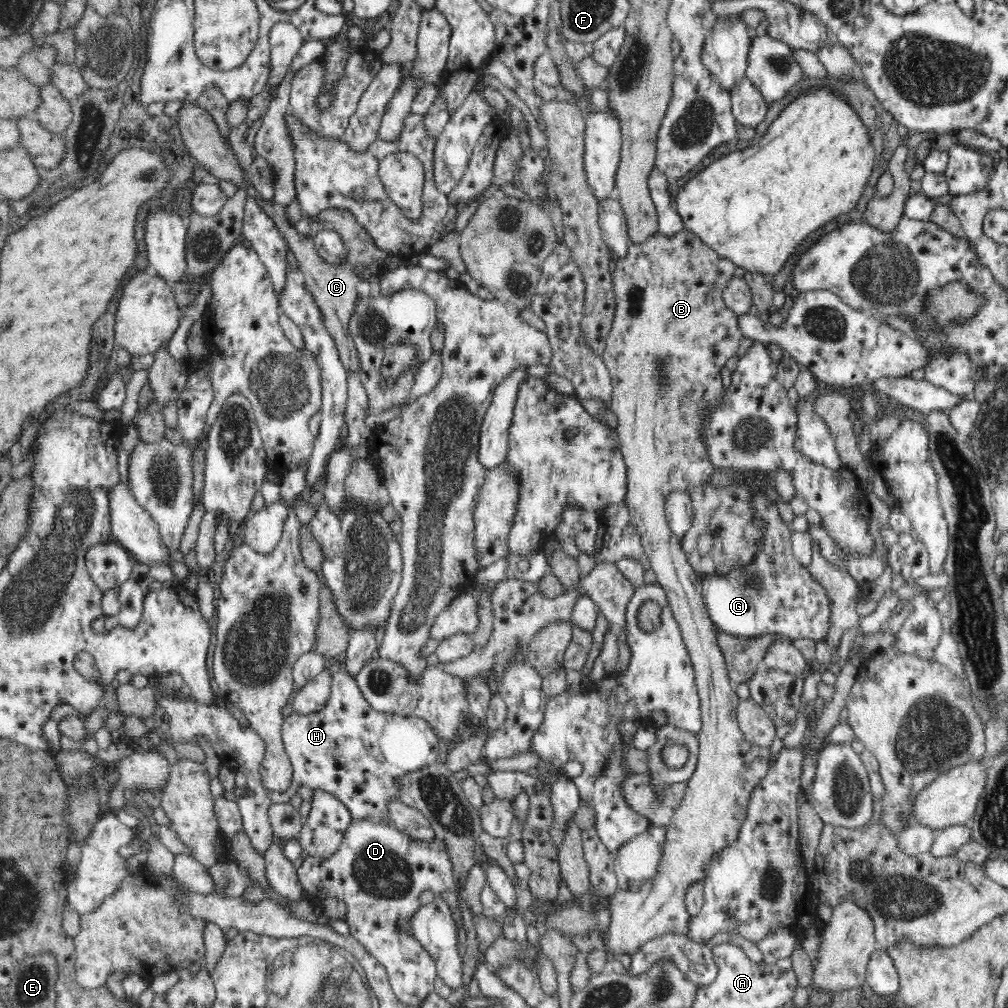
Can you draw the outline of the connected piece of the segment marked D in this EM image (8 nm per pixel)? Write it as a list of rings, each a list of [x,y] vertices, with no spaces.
[[[390,818],[379,822],[353,819],[334,854],[306,854],[306,858],[294,868],[301,886],[301,900],[321,907],[328,898],[342,902],[346,907],[346,923],[352,930],[351,935],[368,952],[381,959],[396,997],[408,1005],[420,1006],[434,991],[436,963],[414,935],[398,929],[399,923],[417,914],[421,908],[420,892],[430,889],[440,896],[441,891],[456,892],[466,884],[466,878],[461,878],[453,869],[440,839],[410,839],[394,826]]]

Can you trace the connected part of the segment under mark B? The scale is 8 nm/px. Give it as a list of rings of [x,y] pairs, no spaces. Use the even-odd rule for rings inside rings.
[[[685,228],[676,234],[672,234],[672,236],[664,236],[658,232],[657,234],[654,234],[654,237],[650,238],[650,241],[642,242],[642,244],[630,244],[627,253],[617,260],[616,268],[614,269],[613,274],[610,274],[612,293],[614,293],[615,299],[614,324],[612,324],[612,330],[610,330],[610,334],[608,334],[606,348],[602,358],[612,380],[612,398],[608,407],[615,414],[616,420],[618,421],[618,426],[615,430],[618,434],[623,462],[626,465],[627,494],[624,501],[627,504],[631,523],[640,535],[642,547],[644,547],[644,552],[650,561],[650,569],[652,569],[652,572],[656,575],[659,585],[666,591],[674,618],[679,624],[683,641],[685,642],[693,664],[697,693],[699,694],[699,707],[701,710],[701,729],[698,732],[699,757],[697,760],[697,766],[693,774],[693,778],[690,778],[690,781],[687,783],[687,790],[682,803],[675,811],[670,825],[665,827],[667,830],[666,841],[663,845],[663,854],[657,871],[653,877],[650,877],[640,887],[640,890],[624,892],[617,889],[614,894],[607,898],[612,918],[610,920],[610,927],[608,927],[607,930],[605,948],[610,951],[610,956],[616,956],[618,959],[622,954],[628,954],[628,956],[631,957],[634,956],[642,944],[646,944],[646,942],[653,940],[653,938],[662,935],[686,935],[686,928],[691,924],[692,918],[685,906],[686,891],[692,883],[703,880],[708,863],[713,859],[715,854],[718,854],[718,851],[724,850],[726,846],[730,846],[730,844],[734,844],[734,842],[738,840],[737,835],[739,834],[740,827],[745,822],[749,801],[752,797],[753,791],[767,776],[770,768],[769,761],[772,755],[769,747],[757,747],[756,745],[750,744],[744,738],[744,735],[740,730],[736,716],[736,709],[740,700],[734,689],[735,685],[731,682],[730,677],[727,676],[725,658],[723,658],[723,654],[721,654],[721,650],[719,650],[717,646],[717,638],[715,638],[714,633],[716,626],[711,621],[711,618],[707,613],[707,608],[703,603],[702,582],[700,577],[693,571],[687,554],[681,549],[681,538],[677,537],[672,530],[670,530],[665,517],[665,502],[667,496],[672,491],[686,491],[690,494],[696,486],[706,484],[709,480],[709,476],[714,472],[711,462],[707,460],[706,450],[702,444],[702,438],[699,438],[699,435],[702,434],[702,421],[706,418],[706,414],[708,414],[714,406],[721,403],[721,394],[724,388],[722,385],[721,369],[726,366],[726,362],[729,358],[737,354],[740,341],[744,338],[742,331],[738,329],[738,314],[726,307],[722,297],[722,292],[724,291],[724,288],[726,288],[726,283],[734,277],[734,268],[736,268],[736,265],[732,261],[727,260],[726,257],[720,256],[708,245],[703,244],[703,242],[699,240],[694,233],[690,233]]]

